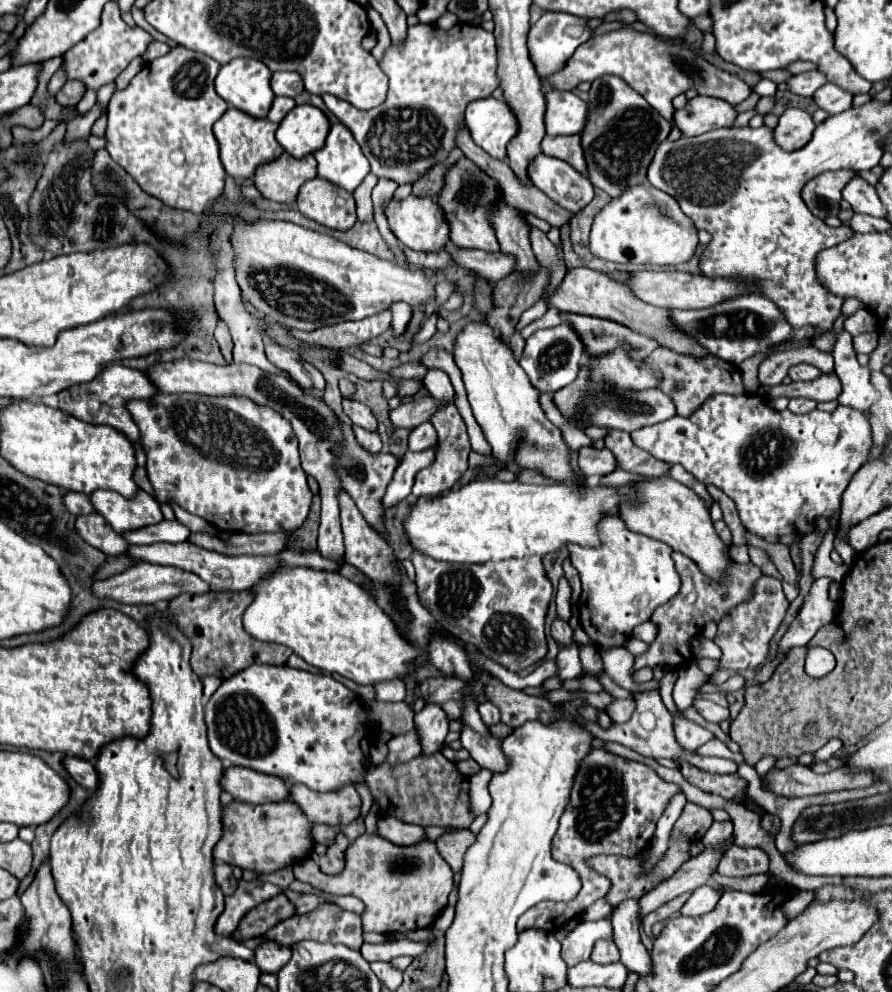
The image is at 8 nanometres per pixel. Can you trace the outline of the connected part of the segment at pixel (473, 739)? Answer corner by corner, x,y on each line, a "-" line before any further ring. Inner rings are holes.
466,704
462,720
464,730
460,734
460,742
470,752
470,756
490,772
506,772
508,758
502,752
502,740
490,734
490,728
482,722
478,710
472,708
472,704

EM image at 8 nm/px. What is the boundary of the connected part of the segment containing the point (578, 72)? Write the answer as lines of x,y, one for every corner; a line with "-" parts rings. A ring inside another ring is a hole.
620,28
608,34
590,38
580,48
576,48
574,56
568,60
568,64
560,72
548,78
548,84
554,90
574,90
580,82
594,82
596,78
604,74
624,78
624,82
632,90
642,94
642,98
652,108
656,108
666,120
672,120
672,114
674,114
672,98
686,90
696,90
698,94
726,100
732,106
744,102
752,94
748,84
744,84
738,76
732,76
728,72
714,68
686,42
662,40
650,34
636,32
632,28

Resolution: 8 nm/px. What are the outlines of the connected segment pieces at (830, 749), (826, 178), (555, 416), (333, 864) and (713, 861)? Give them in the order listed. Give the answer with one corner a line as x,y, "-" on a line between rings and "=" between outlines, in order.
830,740
826,746
822,746
820,750
816,750
814,752
814,764
818,764
818,762
826,762
828,758
832,758
832,754
836,752
836,750
840,750
842,748
842,744
840,744
840,740
=
836,170
820,174
820,178
816,176
804,186
802,200
808,206
808,210
822,220
828,216
838,216
842,188
856,176
858,172
854,170
=
540,394
540,406
542,406
548,420
552,420
556,426
564,426
562,424
564,418
562,418
562,414
558,412
558,408
556,408
556,404
552,400
552,394
=
338,834
338,838
336,838
336,844
332,844
330,848
328,848
328,852
326,852
326,856
322,856
320,860
318,860
318,866
320,866
320,870
324,872
324,874
340,874
342,870
344,870
344,852
346,852
346,848
348,848
348,838
346,836
342,836
342,834
=
704,850
704,854
688,860
686,864
682,864
670,878
662,880
660,884
656,884
650,892
646,892
638,904
640,904
640,920
654,912
656,908
660,908
662,904
666,904
668,900
680,896
682,892
694,892
700,886
714,886
712,884
712,870
718,866
722,858
722,852
714,852
714,850

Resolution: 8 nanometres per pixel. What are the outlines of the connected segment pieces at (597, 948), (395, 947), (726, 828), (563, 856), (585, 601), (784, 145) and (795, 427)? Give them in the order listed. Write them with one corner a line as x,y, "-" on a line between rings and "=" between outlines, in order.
612,938
598,940
598,942
594,944
594,948
592,948
590,960
596,962
596,964
610,964
610,962
620,960
620,954
616,952
616,944
612,942
=
404,938
382,944
364,942
360,952
369,963
375,961
389,962
398,956
420,956
426,950
426,946
428,946
428,942
414,942
=
714,822
710,830
700,838
700,842
708,848
722,848
724,842
732,836
732,822
=
592,748
578,766
568,806
564,808
560,826
552,838
552,858
572,866
582,880
582,888
570,902
540,902
526,910
518,920
518,932
530,928
554,932
568,920
578,918
590,904
600,900
612,884
608,878
592,872
584,860
596,854
616,854
626,858
640,854
650,844
658,818
664,814
668,802
678,792
678,784
662,780
650,766
616,756
602,748
=
606,518
598,530
602,536
600,548
568,546
570,562
582,582
582,596
578,600
580,624
596,646
624,646
634,626
648,622
658,606
680,592
680,576
674,570
668,544
630,532
620,518
=
788,108
778,120
776,144
786,152
800,150
810,140
814,128
816,124
812,122
812,116
808,112
798,108
=
716,394
710,396
690,418
676,414
672,420
640,428
630,436
638,448
650,452
654,458
668,464
680,464
702,484
714,484
720,488
730,500
734,500
744,528
754,536
776,544
780,536
790,532
810,534
816,530
818,518
830,522
832,516
838,514
842,494
852,474
868,460
872,432
866,416
848,406
836,406
832,412
812,410
810,414
794,414
790,410
778,412
768,404
768,398
762,394

